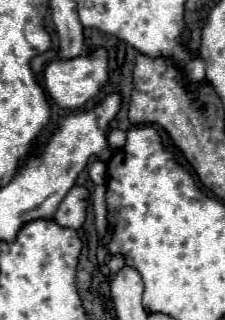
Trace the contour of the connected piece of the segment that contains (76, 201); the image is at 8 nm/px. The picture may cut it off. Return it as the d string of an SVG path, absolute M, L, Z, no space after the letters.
M75 186L59 204L55 212L55 222L65 228L81 228L85 222L85 208L87 208L87 190L83 186Z

